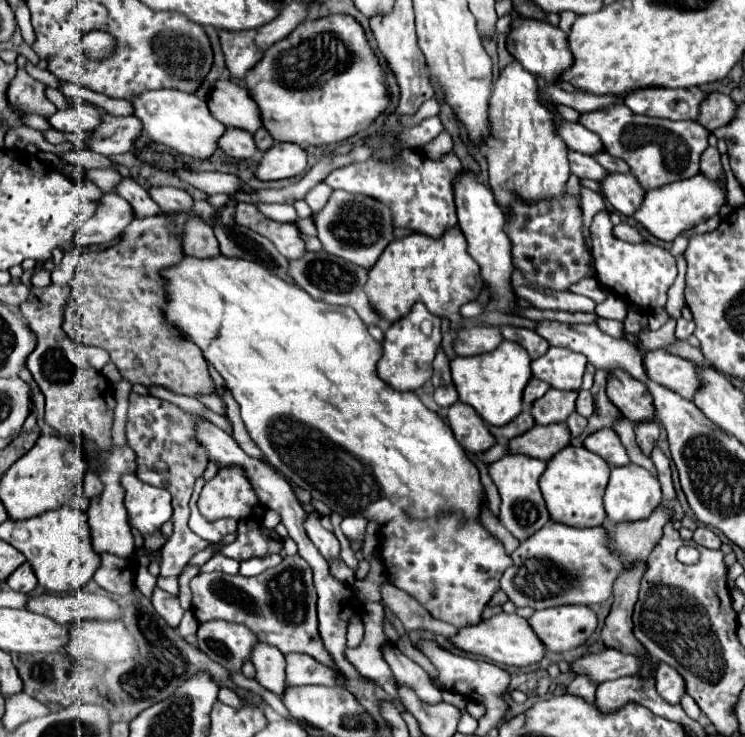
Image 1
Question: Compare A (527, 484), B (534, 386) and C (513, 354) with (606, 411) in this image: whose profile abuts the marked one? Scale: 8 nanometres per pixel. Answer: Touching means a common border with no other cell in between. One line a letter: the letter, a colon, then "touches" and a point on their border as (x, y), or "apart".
A: apart
B: apart
C: apart

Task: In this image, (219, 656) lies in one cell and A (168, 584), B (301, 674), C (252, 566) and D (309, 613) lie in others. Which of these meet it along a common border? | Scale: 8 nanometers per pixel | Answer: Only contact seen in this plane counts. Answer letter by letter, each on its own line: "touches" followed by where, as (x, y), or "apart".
A: apart
B: apart
C: apart
D: touches (234, 622)

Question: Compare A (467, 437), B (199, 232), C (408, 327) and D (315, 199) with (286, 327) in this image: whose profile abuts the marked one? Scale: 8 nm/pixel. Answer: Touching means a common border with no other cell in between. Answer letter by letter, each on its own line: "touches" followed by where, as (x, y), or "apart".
A: touches (454, 434)
B: touches (201, 257)
C: touches (384, 380)
D: apart

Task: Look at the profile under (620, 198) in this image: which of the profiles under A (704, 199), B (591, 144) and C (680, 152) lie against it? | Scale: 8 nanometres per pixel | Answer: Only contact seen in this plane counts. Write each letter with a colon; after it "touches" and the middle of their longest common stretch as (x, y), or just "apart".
A: touches (639, 205)
B: apart
C: touches (637, 182)

